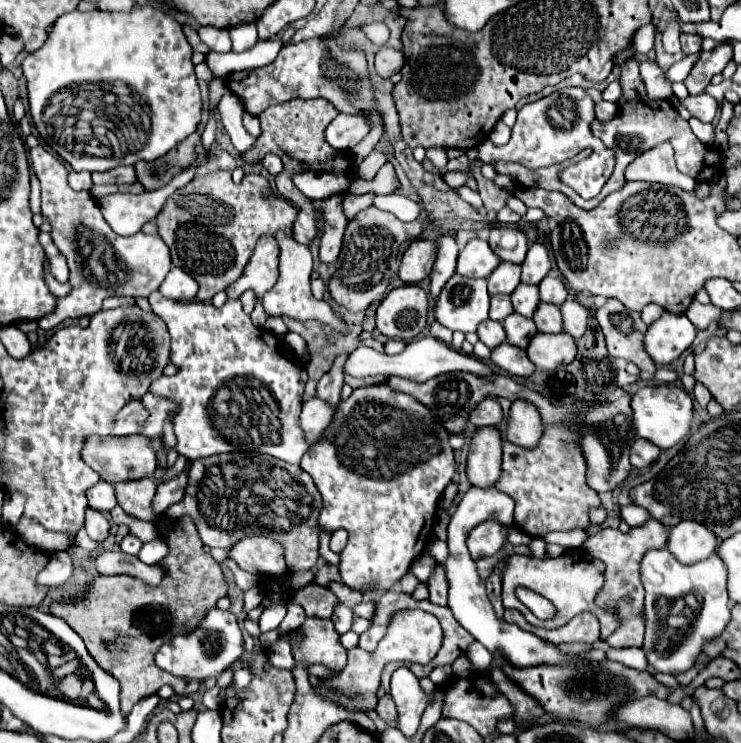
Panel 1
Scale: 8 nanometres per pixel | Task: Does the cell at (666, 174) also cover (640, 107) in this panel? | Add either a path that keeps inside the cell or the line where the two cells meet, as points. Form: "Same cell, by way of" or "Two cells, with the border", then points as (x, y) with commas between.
Two cells, with the border (638, 156), (650, 150), (653, 146), (658, 146), (663, 144), (663, 142), (670, 142), (674, 148), (677, 168), (679, 172), (686, 175)

